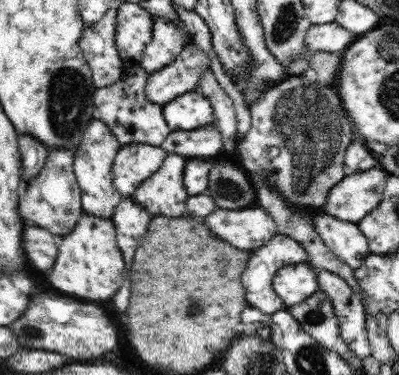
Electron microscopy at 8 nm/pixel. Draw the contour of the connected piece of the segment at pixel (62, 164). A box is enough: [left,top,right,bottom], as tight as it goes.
[18,147,86,237]

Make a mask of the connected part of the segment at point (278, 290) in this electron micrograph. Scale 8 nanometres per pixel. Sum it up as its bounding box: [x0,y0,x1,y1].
[272,263,319,306]

